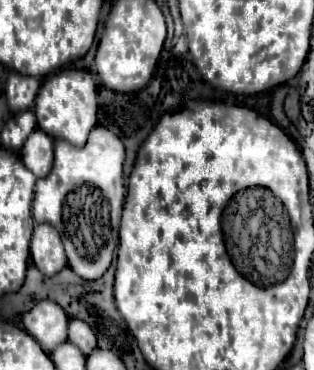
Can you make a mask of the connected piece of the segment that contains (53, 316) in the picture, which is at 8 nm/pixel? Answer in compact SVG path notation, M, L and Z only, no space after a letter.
M40 300L22 316L22 326L36 338L36 342L40 342L42 350L50 354L58 344L66 342L68 316L56 306L56 302Z

